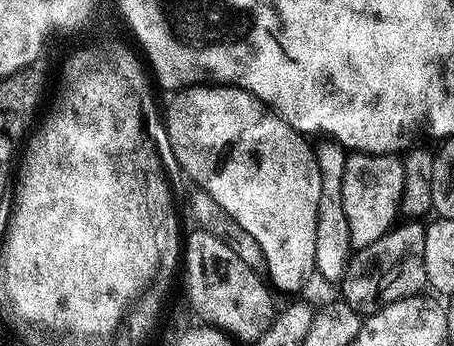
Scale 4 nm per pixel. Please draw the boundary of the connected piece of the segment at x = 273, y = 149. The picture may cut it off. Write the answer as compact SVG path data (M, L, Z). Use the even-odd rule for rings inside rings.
M204 83L202 85L193 85L182 91L176 92L171 101L171 106L167 109L167 141L171 144L171 153L175 156L175 161L195 180L194 184L198 188L204 189L257 243L259 255L262 264L267 265L266 276L271 276L270 284L276 290L280 289L283 293L295 293L310 277L315 273L315 252L317 251L317 215L319 214L319 204L321 203L321 167L316 150L311 149L311 145L306 136L298 133L285 119L281 119L272 109L269 108L261 99L254 97L249 91L238 89L235 85L216 85L214 83Z

